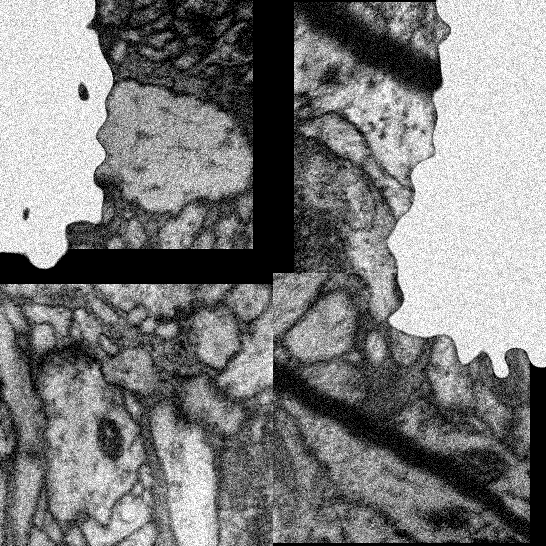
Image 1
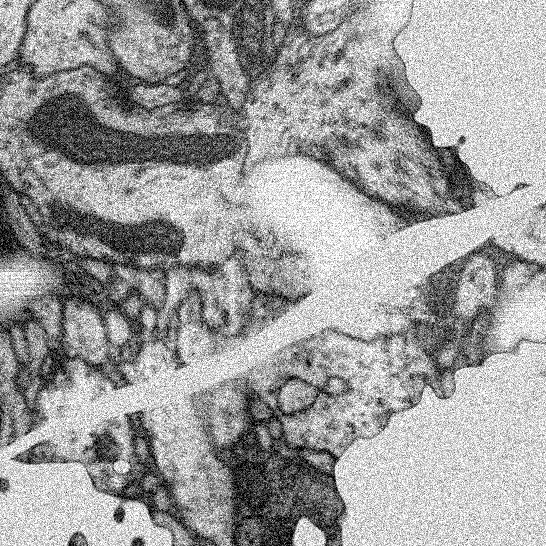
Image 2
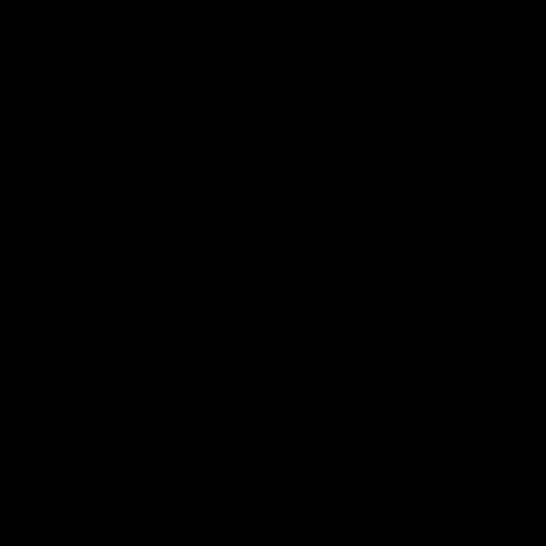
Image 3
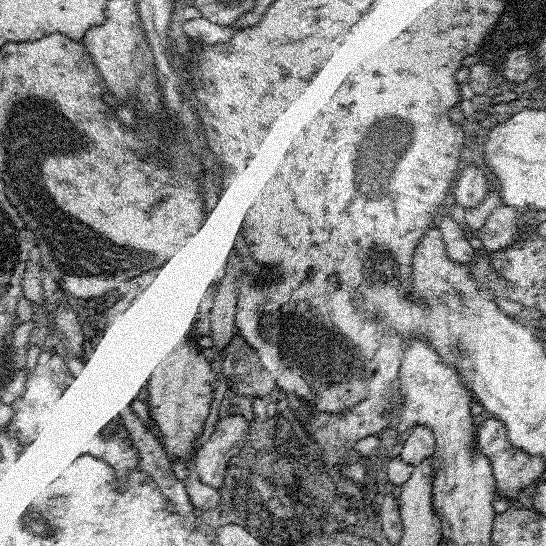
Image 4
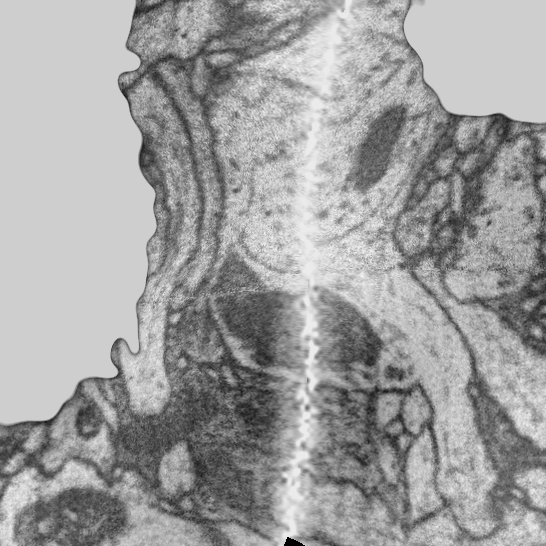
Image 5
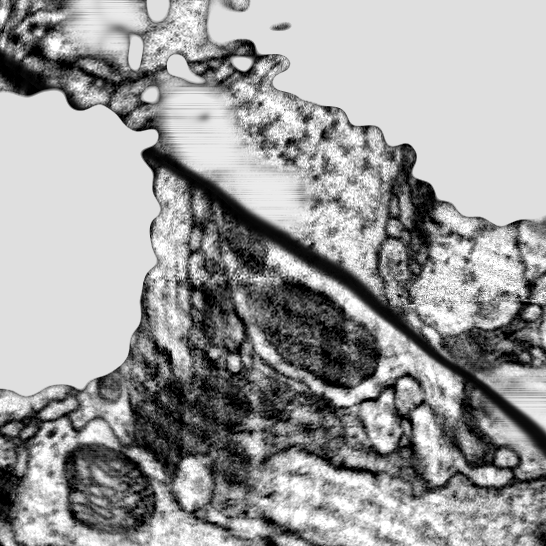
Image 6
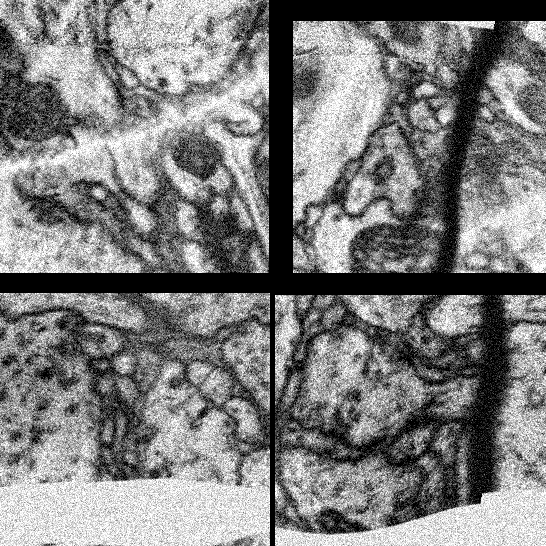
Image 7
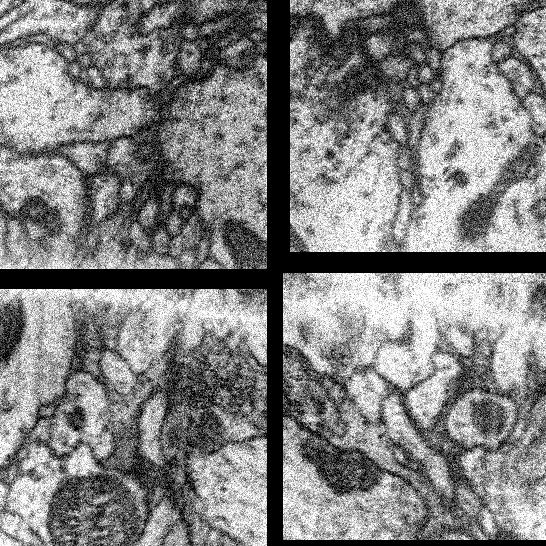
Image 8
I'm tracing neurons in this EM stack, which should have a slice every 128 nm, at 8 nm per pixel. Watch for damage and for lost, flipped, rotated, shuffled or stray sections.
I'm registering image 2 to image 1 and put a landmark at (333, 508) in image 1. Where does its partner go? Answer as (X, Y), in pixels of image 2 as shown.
(54, 236)

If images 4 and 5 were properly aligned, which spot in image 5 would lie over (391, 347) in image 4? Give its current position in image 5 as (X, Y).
(387, 318)

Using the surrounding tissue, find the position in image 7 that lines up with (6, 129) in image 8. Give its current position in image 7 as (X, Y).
(309, 430)

